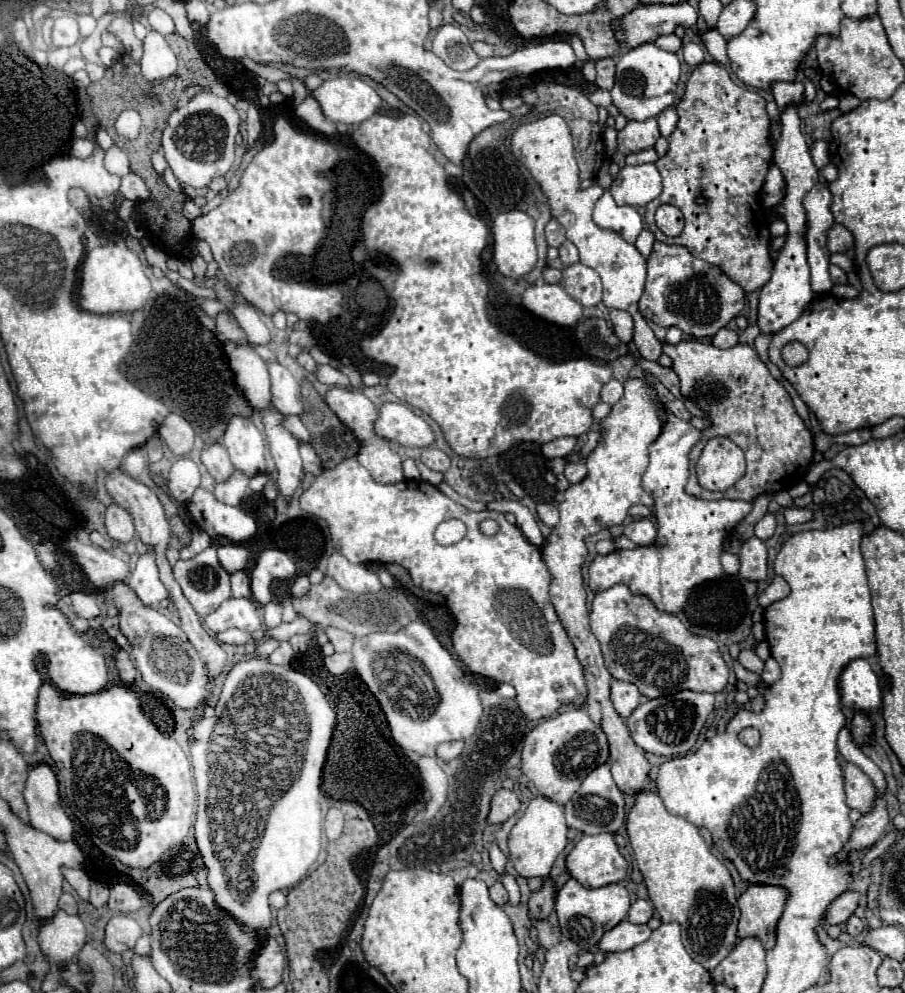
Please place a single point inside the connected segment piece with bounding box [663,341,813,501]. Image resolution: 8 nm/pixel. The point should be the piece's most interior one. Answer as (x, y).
(744, 402)

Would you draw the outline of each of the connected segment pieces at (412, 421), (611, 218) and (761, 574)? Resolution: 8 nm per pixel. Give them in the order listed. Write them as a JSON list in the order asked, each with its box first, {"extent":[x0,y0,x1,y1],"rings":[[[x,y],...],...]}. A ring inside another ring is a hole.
[{"extent":[375,403,433,447],"rings":[[[383,403],[375,421],[375,433],[403,447],[429,447],[433,443],[433,431],[403,403]]]},{"extent":[593,191,643,243],"rings":[[[609,191],[603,193],[603,197],[595,203],[593,221],[603,229],[613,229],[623,235],[629,243],[635,243],[637,235],[643,231],[643,219],[639,211],[631,205],[617,205]]]},{"extent":[739,537,767,581],"rings":[[[751,537],[741,545],[739,575],[749,581],[761,581],[767,577],[767,549],[761,539]]]}]

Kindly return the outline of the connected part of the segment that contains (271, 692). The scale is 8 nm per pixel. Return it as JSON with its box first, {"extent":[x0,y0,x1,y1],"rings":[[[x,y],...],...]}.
{"extent":[189,657,335,941],"rings":[[[251,657],[251,659],[237,663],[229,671],[225,685],[223,685],[223,691],[221,691],[221,697],[219,697],[219,703],[215,707],[215,717],[201,719],[195,727],[189,729],[193,775],[197,781],[197,791],[199,791],[195,841],[197,841],[201,857],[203,857],[203,863],[207,867],[207,883],[209,883],[209,889],[213,889],[217,907],[225,909],[235,921],[241,921],[241,925],[255,931],[259,935],[259,941],[265,941],[267,929],[271,927],[271,921],[273,921],[271,909],[269,909],[269,895],[273,891],[285,891],[285,889],[295,887],[299,881],[303,881],[303,877],[307,877],[311,867],[317,863],[317,857],[321,851],[321,835],[323,835],[323,811],[321,811],[321,803],[319,803],[321,773],[323,773],[323,765],[325,765],[327,747],[331,743],[333,727],[335,727],[333,725],[333,707],[329,705],[323,691],[307,675],[295,671],[293,667],[273,665],[265,657]]]}

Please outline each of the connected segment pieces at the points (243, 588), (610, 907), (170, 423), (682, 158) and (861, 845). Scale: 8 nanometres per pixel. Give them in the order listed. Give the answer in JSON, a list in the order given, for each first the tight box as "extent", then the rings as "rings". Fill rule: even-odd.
[{"extent":[231,571,251,597],"rings":[[[245,571],[231,573],[231,595],[233,597],[251,597],[251,585]]]},{"extent":[555,879,629,947],"rings":[[[569,879],[563,889],[557,895],[555,911],[559,917],[561,933],[565,939],[581,945],[581,947],[593,947],[601,941],[603,933],[613,929],[617,923],[621,923],[627,917],[629,911],[629,893],[623,883],[611,883],[599,889],[585,889],[575,879]]]},{"extent":[159,413,195,457],"rings":[[[171,413],[163,425],[159,427],[159,437],[167,443],[169,451],[183,457],[193,449],[193,441],[195,441],[195,431],[193,427],[179,415]]]},{"extent":[645,63,773,293],"rings":[[[701,63],[691,73],[685,93],[675,109],[679,113],[679,123],[669,137],[669,151],[667,155],[655,161],[663,177],[663,191],[657,199],[645,205],[645,223],[657,237],[657,241],[663,241],[667,245],[685,245],[695,257],[717,265],[731,281],[737,281],[737,285],[741,285],[747,293],[761,289],[773,273],[769,219],[759,197],[773,159],[771,119],[765,111],[765,99],[757,91],[739,87],[729,77],[729,71],[723,65]],[[699,197],[703,197],[705,203],[699,203]],[[663,203],[679,207],[685,217],[685,229],[675,239],[663,239],[663,231],[659,231],[653,219],[657,207]]]},{"extent":[839,795,889,859],"rings":[[[877,795],[875,799],[875,807],[865,813],[853,827],[853,833],[851,833],[851,839],[849,843],[845,845],[845,849],[839,853],[839,859],[845,859],[849,853],[853,851],[861,851],[869,845],[875,845],[883,833],[885,833],[885,827],[889,823],[889,813],[887,813],[887,801],[883,795]]]}]

